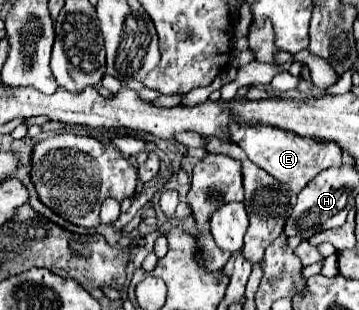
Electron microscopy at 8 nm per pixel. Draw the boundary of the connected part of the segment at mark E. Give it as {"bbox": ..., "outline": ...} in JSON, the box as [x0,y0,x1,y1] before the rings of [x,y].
{"bbox":[229,122,341,194],"outline":[[[231,122],[229,140],[241,146],[253,164],[269,172],[273,178],[285,182],[295,194],[301,192],[307,186],[307,182],[315,178],[319,172],[331,166],[341,166],[341,148],[335,146],[335,142],[319,142],[315,138],[303,138],[295,132],[275,128],[275,126],[265,126],[265,124],[243,126]]]}

